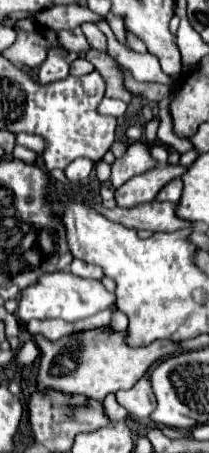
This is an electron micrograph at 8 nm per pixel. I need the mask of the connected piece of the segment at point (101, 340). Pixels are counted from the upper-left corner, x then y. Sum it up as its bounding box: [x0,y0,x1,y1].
[34,326,180,402]

